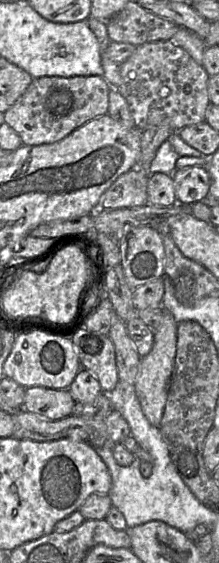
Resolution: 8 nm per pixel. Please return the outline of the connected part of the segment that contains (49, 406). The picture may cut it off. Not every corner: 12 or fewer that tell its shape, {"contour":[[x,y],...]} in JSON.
{"contour":[[25,388],[23,409],[50,420],[72,415],[68,389]]}

